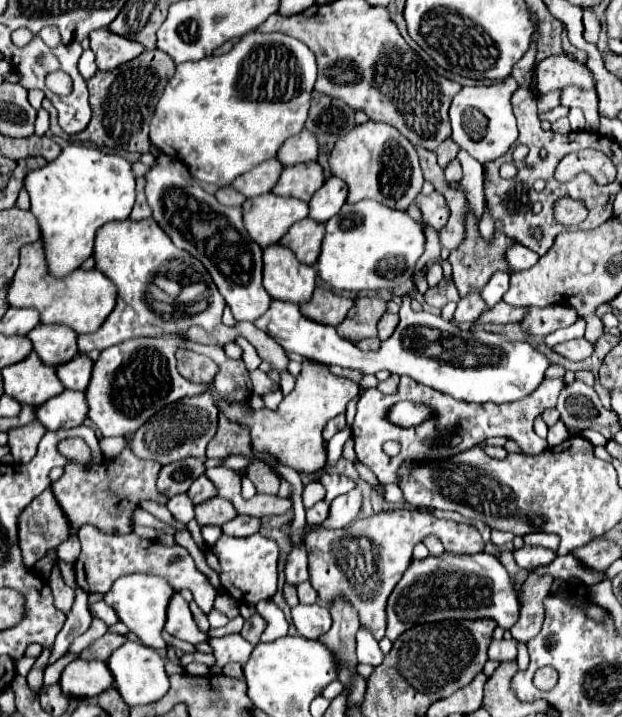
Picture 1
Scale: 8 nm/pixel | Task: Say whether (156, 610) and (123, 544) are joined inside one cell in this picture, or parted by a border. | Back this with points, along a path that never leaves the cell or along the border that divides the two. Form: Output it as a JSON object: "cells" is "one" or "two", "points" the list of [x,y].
{"cells":"two","points":[[104,595],[112,588],[116,579],[119,579],[122,575],[135,572],[165,577],[177,592]]}

